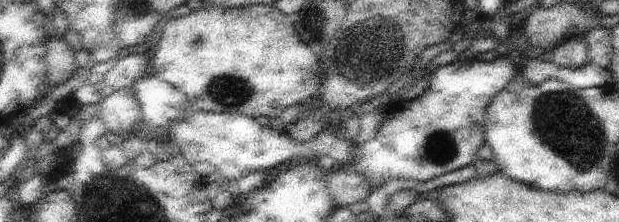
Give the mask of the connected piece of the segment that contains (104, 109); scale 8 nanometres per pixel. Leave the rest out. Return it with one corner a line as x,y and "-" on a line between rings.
133,85
117,89
111,95
104,94
101,101
101,117
106,131
128,136
133,126
142,120
141,103
133,93

